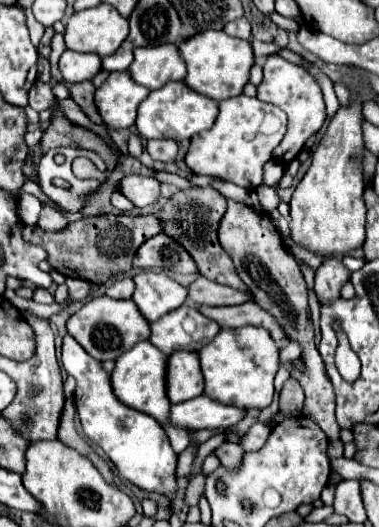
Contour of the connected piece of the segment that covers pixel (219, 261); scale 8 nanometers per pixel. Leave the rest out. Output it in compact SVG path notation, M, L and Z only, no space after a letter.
M196 187L190 191L178 191L162 209L160 217L164 223L164 233L172 235L196 261L200 275L218 281L222 285L230 285L234 289L246 289L244 281L238 277L234 263L226 255L226 251L218 243L218 223L226 211L226 197L212 187Z

